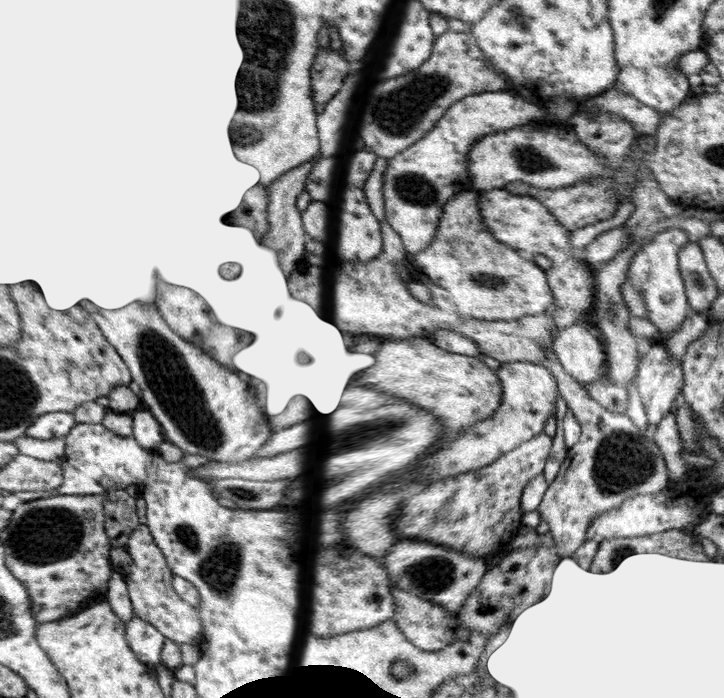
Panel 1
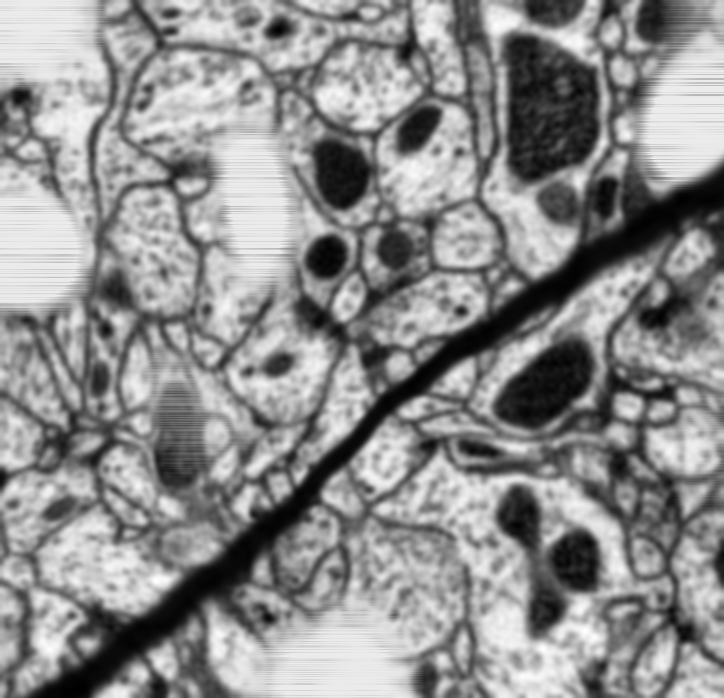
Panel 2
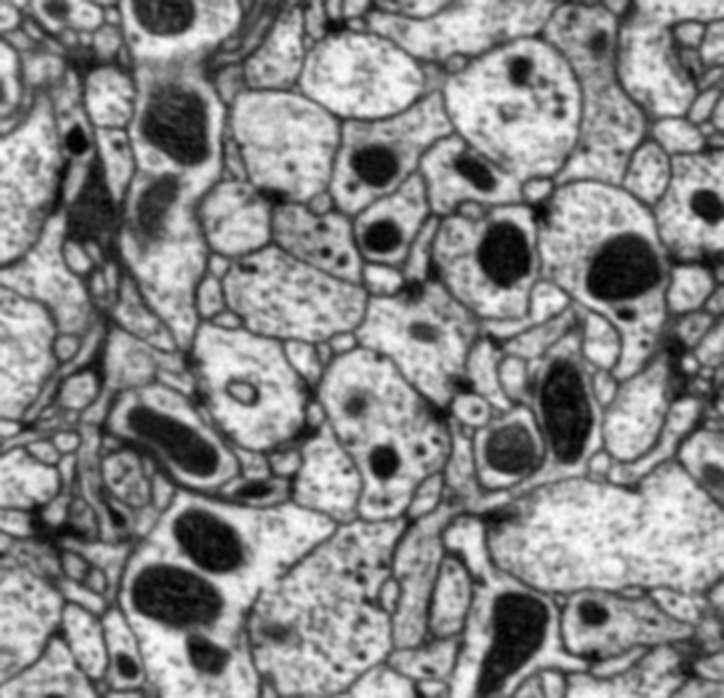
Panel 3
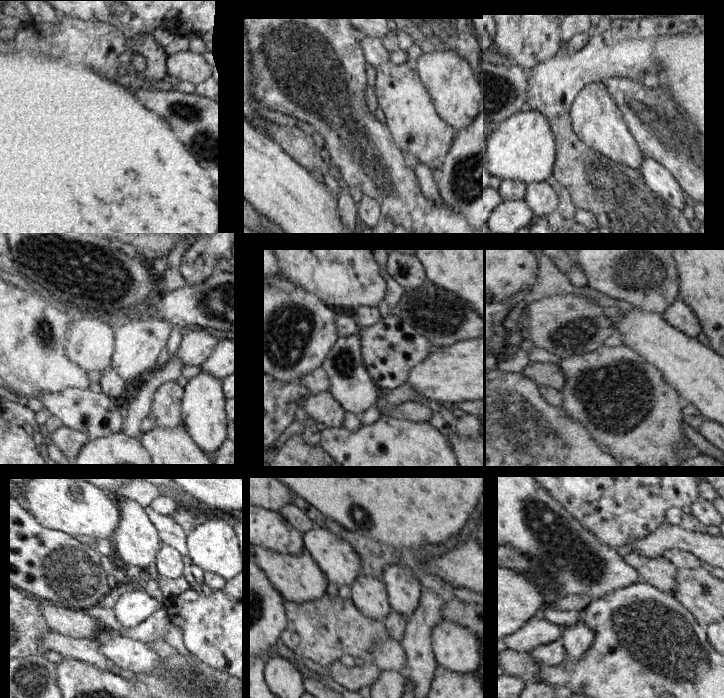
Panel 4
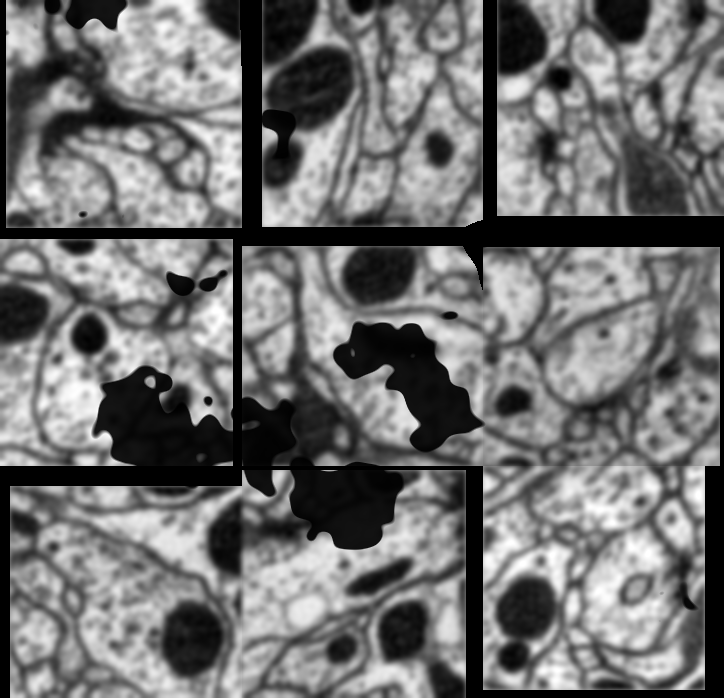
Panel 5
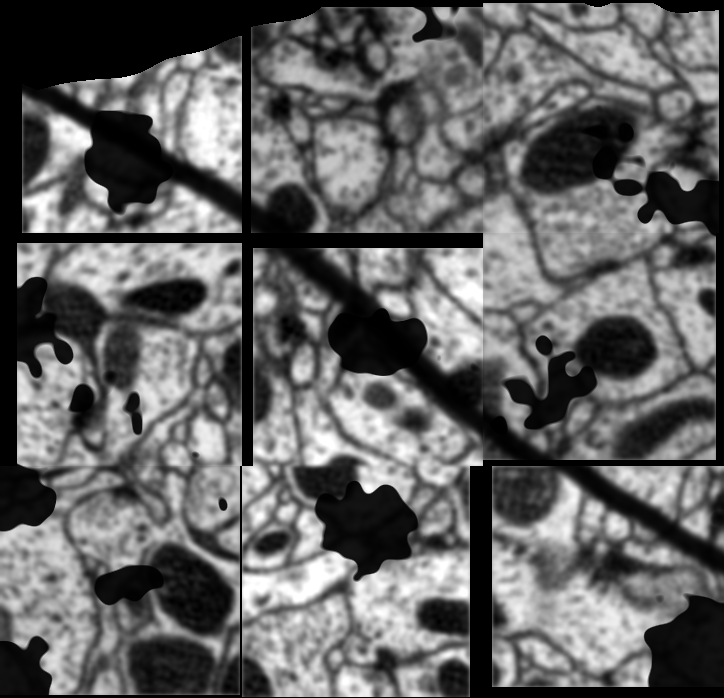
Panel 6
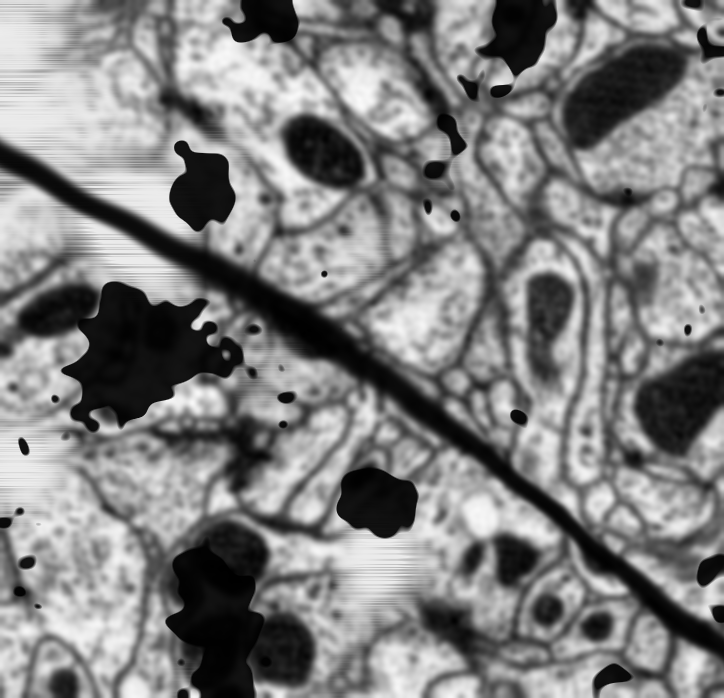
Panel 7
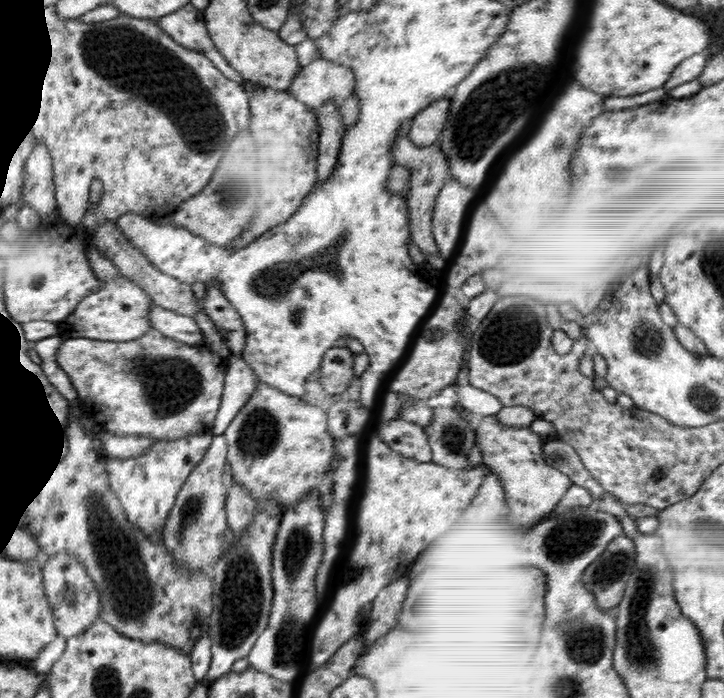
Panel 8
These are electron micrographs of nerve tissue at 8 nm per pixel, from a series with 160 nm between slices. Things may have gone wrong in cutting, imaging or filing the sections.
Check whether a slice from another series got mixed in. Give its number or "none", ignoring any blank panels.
4

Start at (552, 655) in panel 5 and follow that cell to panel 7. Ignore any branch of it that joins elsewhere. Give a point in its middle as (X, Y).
(407, 457)

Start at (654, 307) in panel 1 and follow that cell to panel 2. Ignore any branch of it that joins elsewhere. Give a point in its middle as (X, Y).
(138, 382)

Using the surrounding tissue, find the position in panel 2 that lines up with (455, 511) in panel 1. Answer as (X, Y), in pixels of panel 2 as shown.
(316, 535)

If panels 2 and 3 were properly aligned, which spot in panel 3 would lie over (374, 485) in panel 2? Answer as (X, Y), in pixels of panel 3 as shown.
(334, 513)

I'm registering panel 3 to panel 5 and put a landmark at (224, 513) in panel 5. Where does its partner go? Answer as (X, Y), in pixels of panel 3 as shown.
(236, 518)

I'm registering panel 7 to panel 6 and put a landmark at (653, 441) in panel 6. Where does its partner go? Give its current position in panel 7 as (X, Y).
(696, 410)

